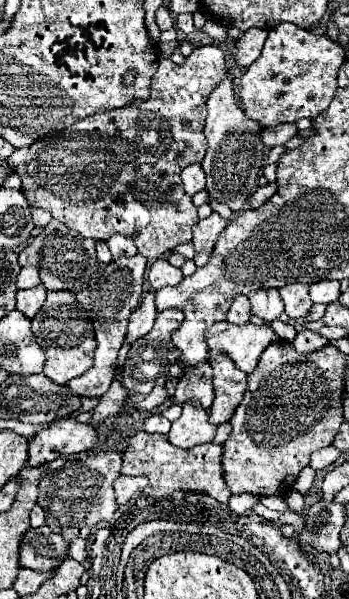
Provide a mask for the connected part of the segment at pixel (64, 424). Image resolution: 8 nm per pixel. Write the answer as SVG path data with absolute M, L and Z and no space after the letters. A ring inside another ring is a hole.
M63 418L47 424L29 440L29 466L41 466L65 454L77 454L97 444L97 432L75 418Z

